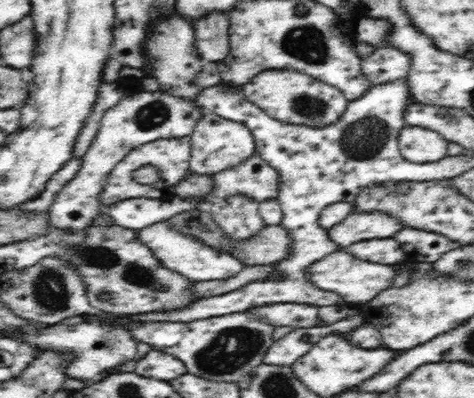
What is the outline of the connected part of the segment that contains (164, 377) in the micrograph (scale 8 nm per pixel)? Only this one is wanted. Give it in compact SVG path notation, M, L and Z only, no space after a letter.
M152 349L142 359L136 360L135 373L142 377L170 382L182 377L188 371L183 361Z

